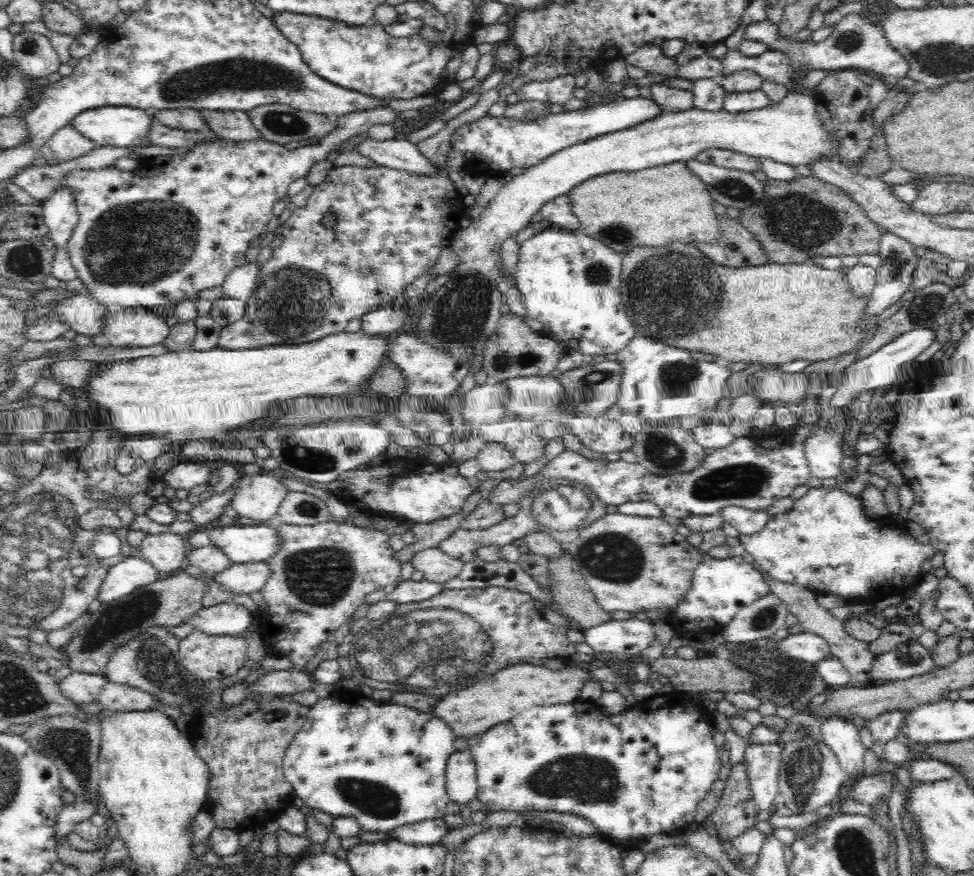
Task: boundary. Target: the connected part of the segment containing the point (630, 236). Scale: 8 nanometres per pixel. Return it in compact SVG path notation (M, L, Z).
M684 162L646 168L639 172L610 172L590 178L570 190L568 199L572 213L580 223L580 232L597 238L621 257L632 246L664 246L674 240L684 244L694 240L715 243L719 239L718 216L713 211L714 199L700 179L684 167Z

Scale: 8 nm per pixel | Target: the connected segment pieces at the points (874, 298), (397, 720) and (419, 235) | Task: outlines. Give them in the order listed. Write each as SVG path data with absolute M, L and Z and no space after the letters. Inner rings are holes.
M889 230L881 235L878 256L882 266L876 272L876 283L863 316L882 314L910 290L919 261L914 249L909 242Z
M348 694L344 698L324 698L309 707L309 714L306 722L293 738L293 742L286 748L282 768L283 775L288 783L293 786L293 792L298 798L302 798L305 807L321 810L330 814L333 819L352 817L358 821L362 831L366 832L388 832L389 830L404 826L413 825L425 820L436 820L445 815L447 804L451 801L448 798L445 785L445 770L448 758L455 751L453 730L433 712L414 710L408 706L400 706L391 702L380 703L370 698L358 698L355 694Z
M507 67L506 74L504 74L503 79L499 84L479 95L479 101L472 107L466 109L460 113L457 117L449 120L446 126L438 131L437 134L422 142L418 143L416 146L420 153L432 163L432 165L438 165L442 167L442 172L440 174L422 176L418 174L410 174L404 170L393 170L389 167L374 166L374 168L360 168L358 166L342 166L339 168L333 168L324 182L314 186L312 194L306 202L304 207L291 207L290 219L287 220L282 227L282 234L284 235L284 240L282 240L281 245L272 251L271 258L262 266L260 272L257 276L257 282L252 296L245 302L245 313L244 316L236 322L227 324L222 327L220 338L218 338L217 346L222 347L224 350L248 350L254 349L255 347L264 346L274 346L274 345L284 345L284 344L298 344L304 342L314 342L318 338L324 338L328 334L334 334L334 332L342 332L347 324L352 320L352 318L358 318L372 310L378 310L378 308L386 307L391 304L392 298L400 296L405 292L405 288L408 287L412 282L415 282L420 276L423 276L429 268L432 268L440 256L440 252L444 250L447 246L450 246L450 238L457 231L457 229L465 223L465 210L467 209L463 204L463 196L454 187L454 182L450 180L448 176L447 168L447 157L451 150L450 138L454 134L456 128L464 126L469 122L474 122L478 118L486 115L493 103L497 102L499 91L510 84L514 78L516 78L517 67ZM332 213L336 217L336 223L332 229L326 229L322 226L321 221L323 220L325 214Z

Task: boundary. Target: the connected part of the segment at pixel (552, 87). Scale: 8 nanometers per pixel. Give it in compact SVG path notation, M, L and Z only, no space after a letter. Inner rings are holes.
M566 74L550 80L532 80L521 86L515 93L520 100L539 100L544 103L563 105L567 100L574 98L572 95L575 88L574 77L572 74Z

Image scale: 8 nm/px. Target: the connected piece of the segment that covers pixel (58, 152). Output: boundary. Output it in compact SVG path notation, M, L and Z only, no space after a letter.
M72 124L58 130L50 141L42 148L41 155L46 160L67 162L88 154L96 147L94 141L82 137L82 134L74 130Z

